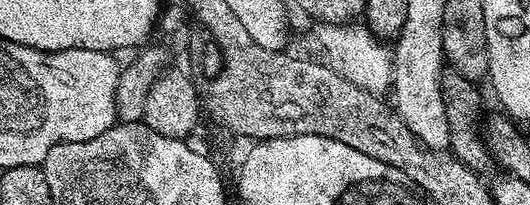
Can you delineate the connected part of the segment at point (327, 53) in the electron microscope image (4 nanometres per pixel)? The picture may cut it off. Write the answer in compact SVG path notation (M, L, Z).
M321 22L313 32L313 44L318 48L320 59L336 70L347 82L355 82L368 92L385 94L393 82L393 61L391 52L361 22Z

